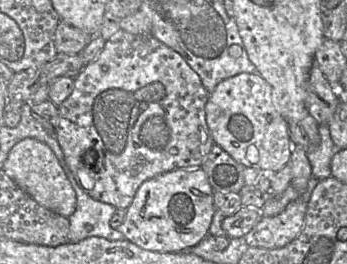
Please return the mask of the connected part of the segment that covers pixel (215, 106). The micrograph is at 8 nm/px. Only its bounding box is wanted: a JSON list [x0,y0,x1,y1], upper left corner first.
[205,73,294,172]

